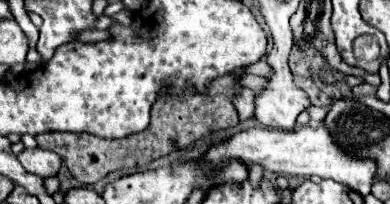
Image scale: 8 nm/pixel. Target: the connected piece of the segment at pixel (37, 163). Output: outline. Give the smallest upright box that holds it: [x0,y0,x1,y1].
[18,149,62,179]

